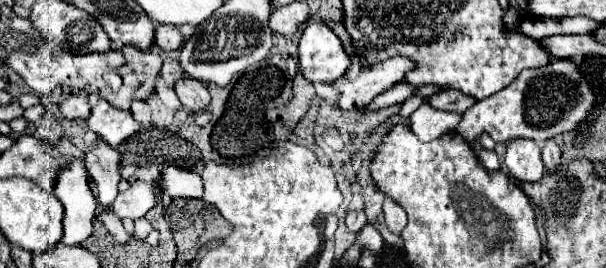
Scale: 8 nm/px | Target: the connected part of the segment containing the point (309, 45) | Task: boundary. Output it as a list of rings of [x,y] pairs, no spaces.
[[[312,23],[304,29],[298,45],[300,69],[308,83],[332,83],[350,67],[340,39],[322,23]]]

